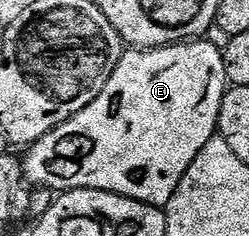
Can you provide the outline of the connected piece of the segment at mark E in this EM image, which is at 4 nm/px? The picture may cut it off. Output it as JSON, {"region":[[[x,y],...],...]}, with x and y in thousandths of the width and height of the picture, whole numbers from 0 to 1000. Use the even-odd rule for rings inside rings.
{"region":[[[843,165],[719,174],[707,191],[647,191],[635,208],[514,203],[486,254],[478,254],[478,275],[454,301],[438,352],[422,352],[422,386],[406,386],[406,403],[390,403],[382,432],[357,453],[329,462],[309,487],[293,487],[293,504],[245,521],[245,538],[197,555],[197,572],[181,572],[161,597],[145,597],[137,614],[104,636],[104,763],[129,788],[161,784],[173,801],[237,801],[221,809],[386,801],[390,809],[466,818],[586,869],[683,873],[687,847],[703,835],[711,792],[731,775],[735,750],[759,725],[759,708],[783,686],[803,640],[867,576],[880,538],[880,475],[896,449],[896,411],[912,394],[916,373],[920,347],[904,301],[896,208],[855,186]]]}

